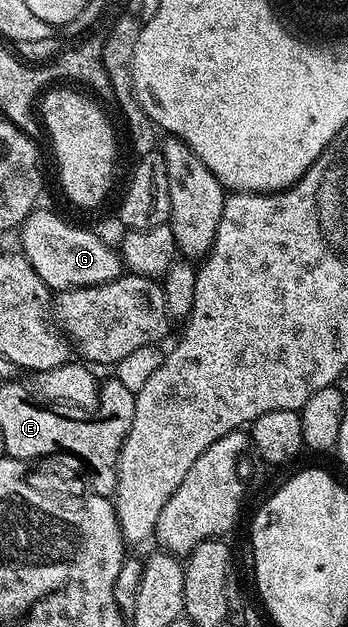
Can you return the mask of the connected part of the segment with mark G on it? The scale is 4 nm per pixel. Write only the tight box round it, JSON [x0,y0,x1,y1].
[18,206,122,290]

